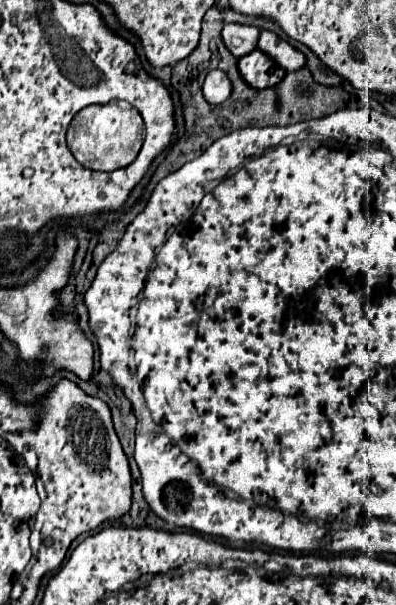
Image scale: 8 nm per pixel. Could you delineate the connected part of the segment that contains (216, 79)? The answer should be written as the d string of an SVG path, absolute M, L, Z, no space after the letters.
M221 69L209 71L209 75L205 77L205 83L203 83L205 99L213 105L219 105L219 103L227 101L231 93L233 93L233 85L231 85L227 73Z

